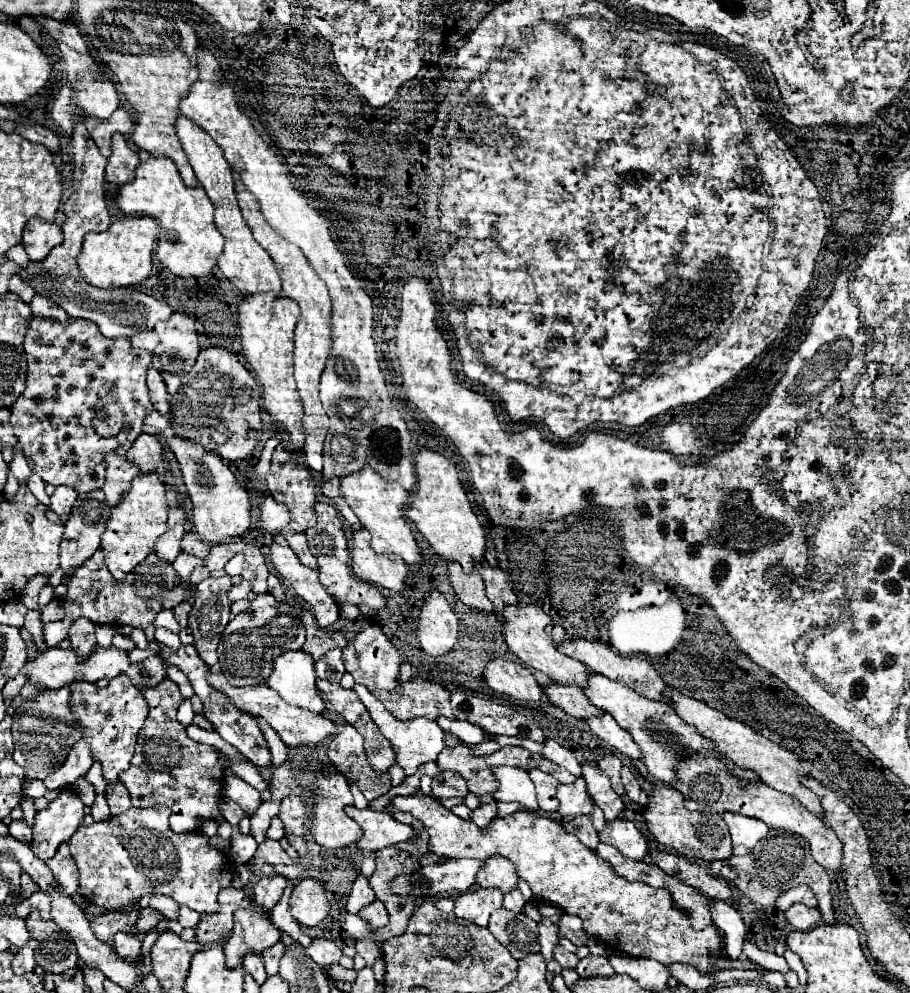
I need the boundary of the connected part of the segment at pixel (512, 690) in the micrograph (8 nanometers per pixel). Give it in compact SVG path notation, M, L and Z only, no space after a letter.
M493 659L487 663L483 679L493 691L519 701L539 701L543 697L543 687L537 683L533 673L519 663Z

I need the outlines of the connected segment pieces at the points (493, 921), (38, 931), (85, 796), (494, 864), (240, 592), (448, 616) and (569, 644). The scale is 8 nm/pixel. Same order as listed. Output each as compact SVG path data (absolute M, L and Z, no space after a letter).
M497 909L491 913L489 931L515 959L539 951L539 925L525 913Z
M37 911L27 917L27 931L33 939L39 941L35 951L35 961L45 971L63 973L77 967L75 945L71 945L71 935L63 931L55 921L45 921Z
M85 775L79 777L79 779L73 783L73 791L81 797L81 801L83 801L85 805L93 805L93 799L95 799L95 787L85 779Z
M491 857L485 861L485 867L479 871L479 877L475 881L479 887L497 887L501 893L509 893L517 887L519 877L511 861L503 857Z
M241 581L239 585L233 585L231 587L231 601L239 601L239 599L245 599L247 595L251 593L251 585L247 581Z
M433 591L421 609L417 637L421 649L431 657L449 655L459 641L457 613L439 591Z
M569 639L569 641L565 641L563 645L559 645L559 651L565 653L565 655L569 655L569 657L573 657L573 659L577 659L577 661L581 661L581 663L587 665L591 671L609 677L611 681L621 681L621 683L633 687L635 691L643 693L643 695L649 697L649 699L663 701L663 703L671 705L671 699L669 699L669 685L661 679L661 675L657 673L657 669L655 669L647 659L643 659L641 655L623 657L623 655L613 653L607 645L591 643L591 641L583 641L583 639Z

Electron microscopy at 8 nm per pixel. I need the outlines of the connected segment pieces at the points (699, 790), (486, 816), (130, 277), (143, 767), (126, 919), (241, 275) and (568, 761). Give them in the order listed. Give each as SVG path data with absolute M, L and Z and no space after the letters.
M699 753L699 757L689 757L687 761L683 761L683 765L679 765L679 785L675 785L685 797L687 797L687 807L691 811L701 811L701 813L741 813L747 817L755 817L765 821L771 829L785 829L797 835L803 835L809 841L811 847L811 855L815 857L815 861L825 867L829 873L843 873L843 845L839 843L839 837L835 835L833 829L825 827L825 823L811 815L795 797L775 791L767 785L739 785L739 781L735 781L733 777L729 777L727 769L723 769L723 765L719 765L719 761L715 761L715 757Z
M489 803L489 805L481 805L479 809L471 811L471 821L477 823L481 829L489 827L491 821L497 817L497 803Z
M151 217L117 219L103 233L87 233L83 251L77 257L83 277L101 289L129 287L141 283L151 273L151 251L159 235L159 227Z
M163 679L155 687L145 687L141 692L149 705L149 716L143 725L147 730L145 728L140 731L137 743L139 749L135 749L131 767L121 773L121 781L129 789L133 805L167 805L171 809L171 829L175 833L197 831L205 821L211 819L219 825L227 823L219 811L225 779L225 759L215 747L201 745L189 739L185 727L177 721L175 713L183 701L179 685L171 679Z
M135 901L127 911L105 911L101 915L95 915L91 919L91 927L95 929L95 935L101 937L101 941L107 941L115 935L111 929L133 929L139 921L141 907L139 901Z
M179 117L177 123L175 123L175 127L177 127L179 141L183 145L183 151L185 151L187 159L189 159L189 163L191 163L191 167L193 167L199 183L201 183L201 187L207 191L207 197L215 205L215 225L221 231L221 235L225 237L225 249L223 249L223 255L217 261L221 273L243 295L255 295L255 293L273 291L279 297L281 295L281 277L279 277L277 267L275 267L273 259L269 257L269 253L253 239L247 223L243 221L241 209L237 205L233 173L231 173L231 167L227 165L227 161L225 161L219 145L209 137L207 131L203 131L201 127L197 127L187 117Z
M545 741L545 749L543 749L543 755L547 757L547 759L551 759L551 761L555 761L557 765L563 765L567 771L571 771L575 777L579 777L581 775L581 763L575 759L575 755L567 749L567 747L563 747L563 745L559 745L557 741Z

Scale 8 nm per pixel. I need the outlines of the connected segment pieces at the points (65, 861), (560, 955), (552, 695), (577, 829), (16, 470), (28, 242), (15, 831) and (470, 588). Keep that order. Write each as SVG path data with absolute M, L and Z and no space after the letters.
M63 843L59 845L57 853L47 861L49 869L55 873L55 879L63 885L65 893L71 895L79 889L79 873L77 873L77 865L73 861L69 845Z
M555 947L555 953L553 953L553 957L555 957L555 961L563 967L563 969L575 969L575 965L579 963L579 959L577 959L577 955L575 953L569 953L569 951L565 951L563 947Z
M553 683L547 687L547 697L553 705L561 707L565 713L573 715L573 717L593 717L599 715L601 709L597 709L595 705L591 705L583 693L583 689L579 689L577 685L563 685L563 683Z
M579 815L579 817L571 819L571 821L565 821L563 827L565 827L567 833L573 831L573 833L577 835L577 839L579 839L583 845L587 845L589 849L593 849L593 851L597 849L597 845L599 845L599 833L595 831L589 815Z
M15 451L15 459L11 461L11 473L19 479L19 485L27 485L27 481L33 475L33 471L27 465L27 461L25 461L25 457L23 457L21 451Z
M29 221L27 229L23 231L23 247L31 261L43 261L53 247L63 243L63 231L55 223L47 221Z
M21 819L21 821L13 821L9 827L9 833L15 837L15 839L19 839L19 841L25 841L31 845L31 829L29 829L29 825L25 825L25 821Z
M449 563L447 573L449 573L451 585L453 585L457 597L465 605L479 611L487 611L487 613L495 611L493 603L485 595L485 585L483 585L483 579L481 579L481 575L477 571L475 573L465 573L459 563Z

